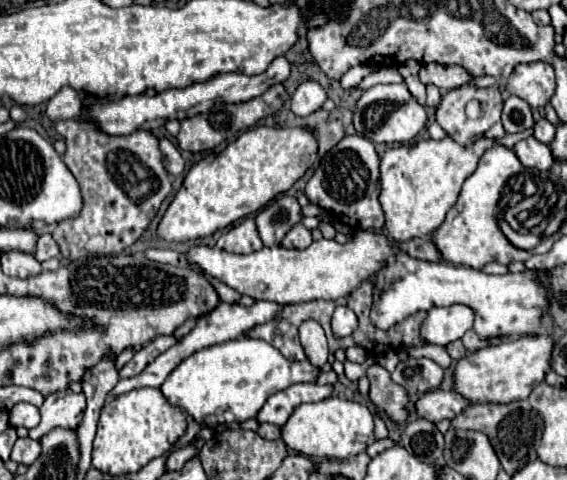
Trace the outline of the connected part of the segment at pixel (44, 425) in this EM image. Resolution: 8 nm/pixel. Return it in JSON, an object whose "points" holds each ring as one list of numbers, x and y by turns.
{"points":[[72,390,54,392,46,396,44,404,40,406,42,420,36,428,30,430,30,436,34,436,34,440,40,440,42,436,46,436,46,432,52,432,54,428,76,430,84,410,86,410,84,394,74,394]]}

